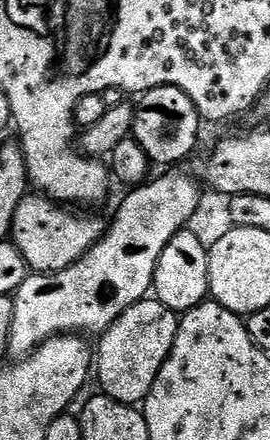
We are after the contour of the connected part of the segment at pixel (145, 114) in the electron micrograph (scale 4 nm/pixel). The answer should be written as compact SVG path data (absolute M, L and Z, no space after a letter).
M169 84L156 87L140 96L140 103L133 111L132 138L144 149L150 162L156 166L171 165L189 156L197 145L203 120L192 98L180 86Z

